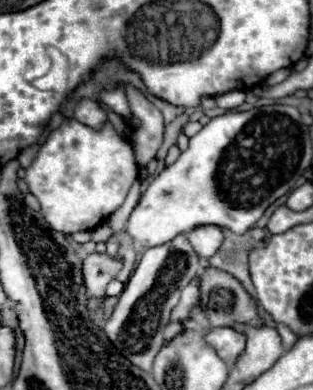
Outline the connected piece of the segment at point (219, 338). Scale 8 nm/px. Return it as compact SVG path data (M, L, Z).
M211 327L207 341L217 349L219 357L231 367L231 363L235 363L235 359L243 353L245 349L245 335L237 333L235 329L217 329Z

